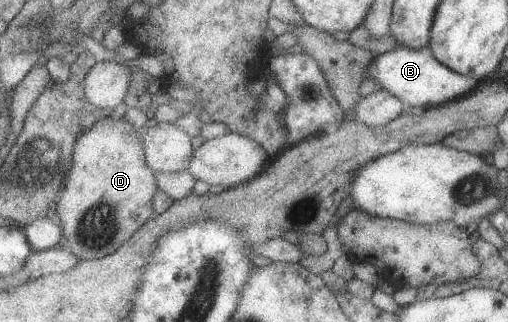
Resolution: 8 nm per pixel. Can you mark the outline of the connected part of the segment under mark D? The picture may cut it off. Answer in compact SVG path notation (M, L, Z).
M105 117L78 138L57 215L67 248L80 260L102 259L117 252L155 215L153 200L160 186L156 170L147 162L143 135L124 117Z

